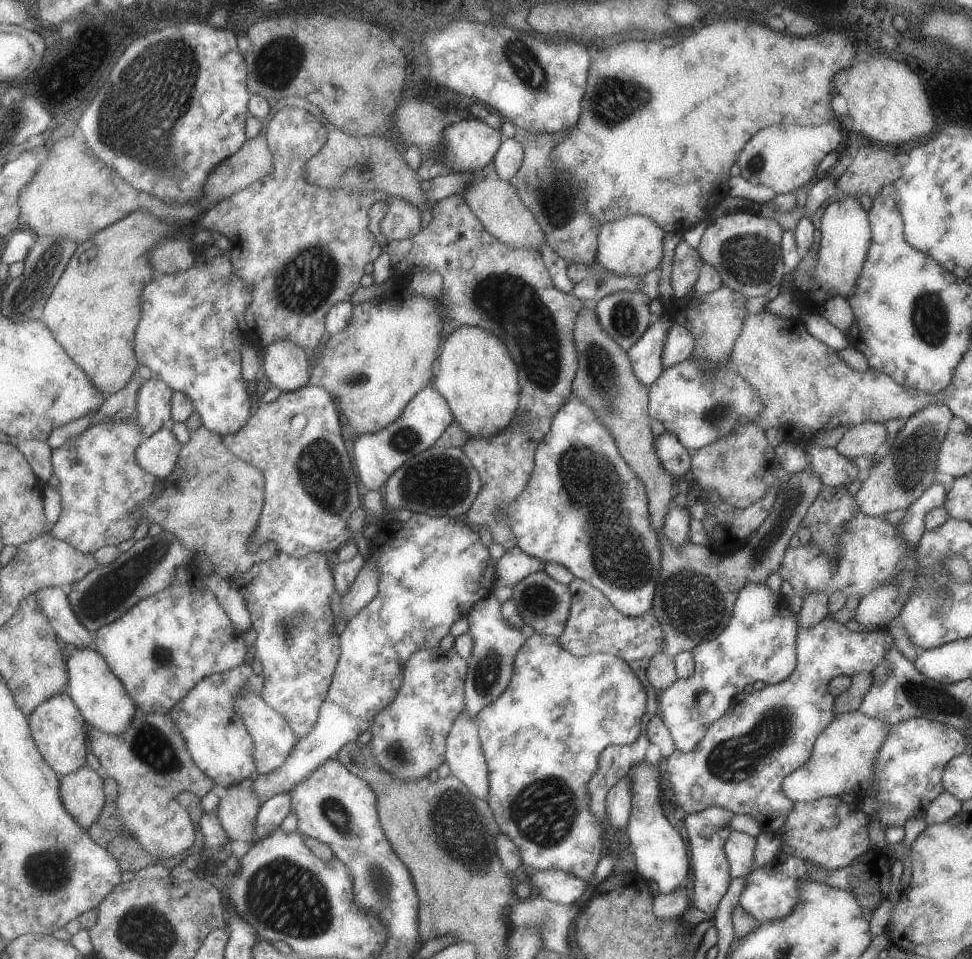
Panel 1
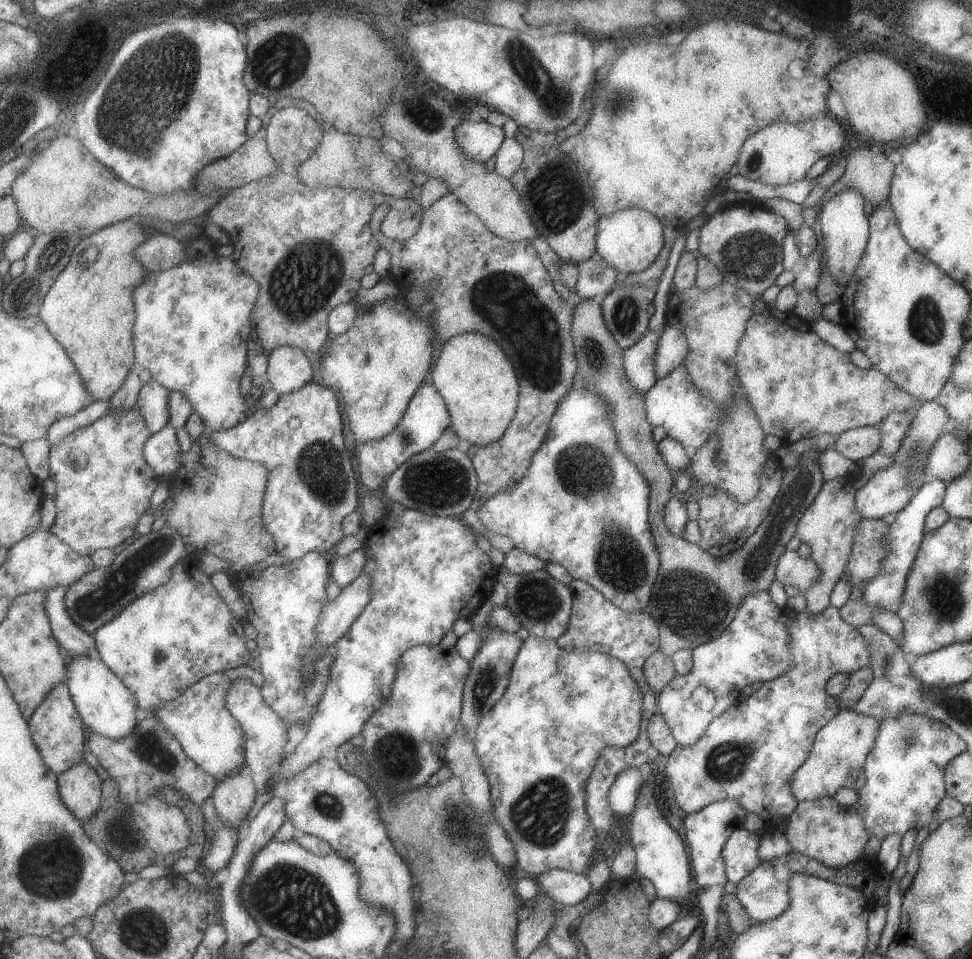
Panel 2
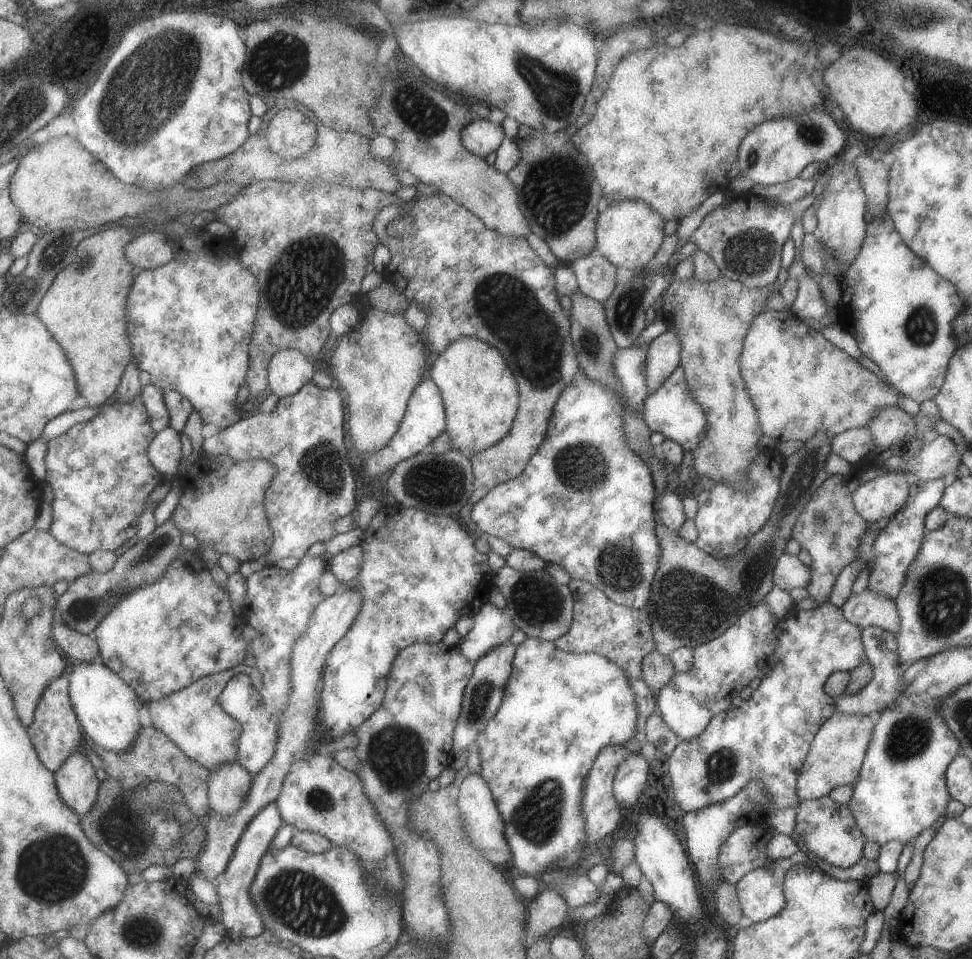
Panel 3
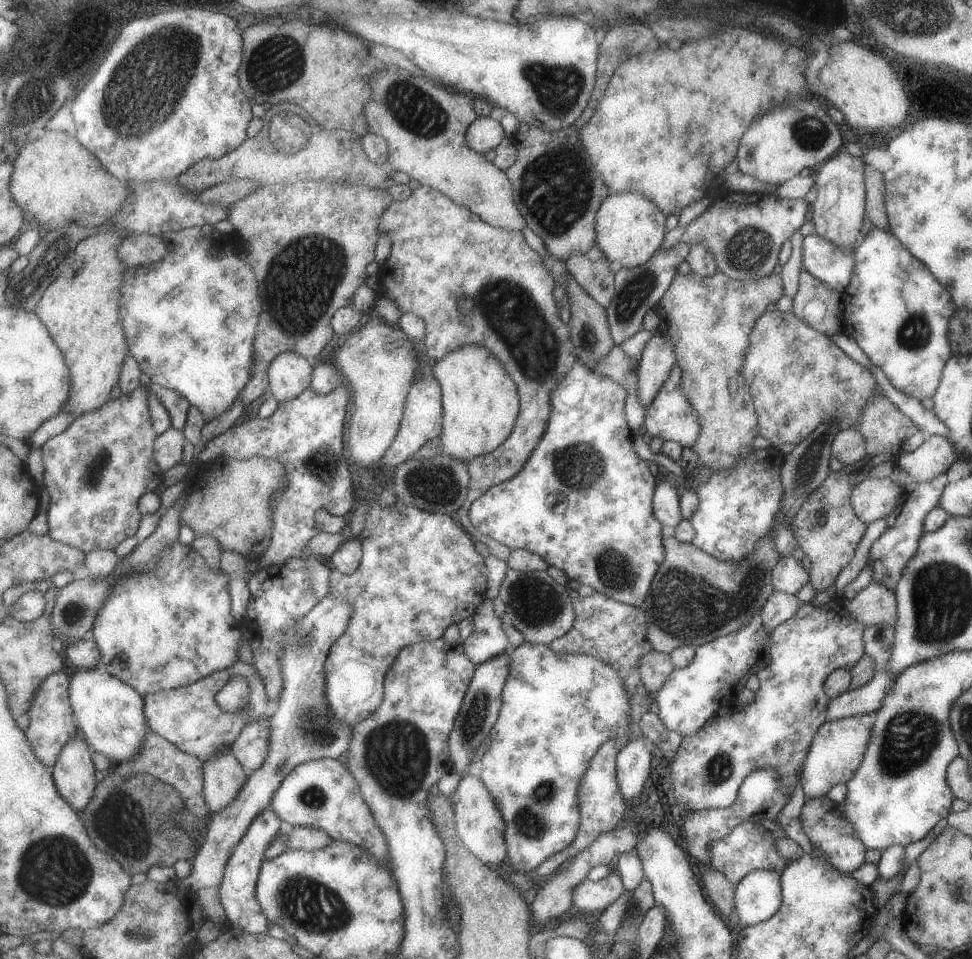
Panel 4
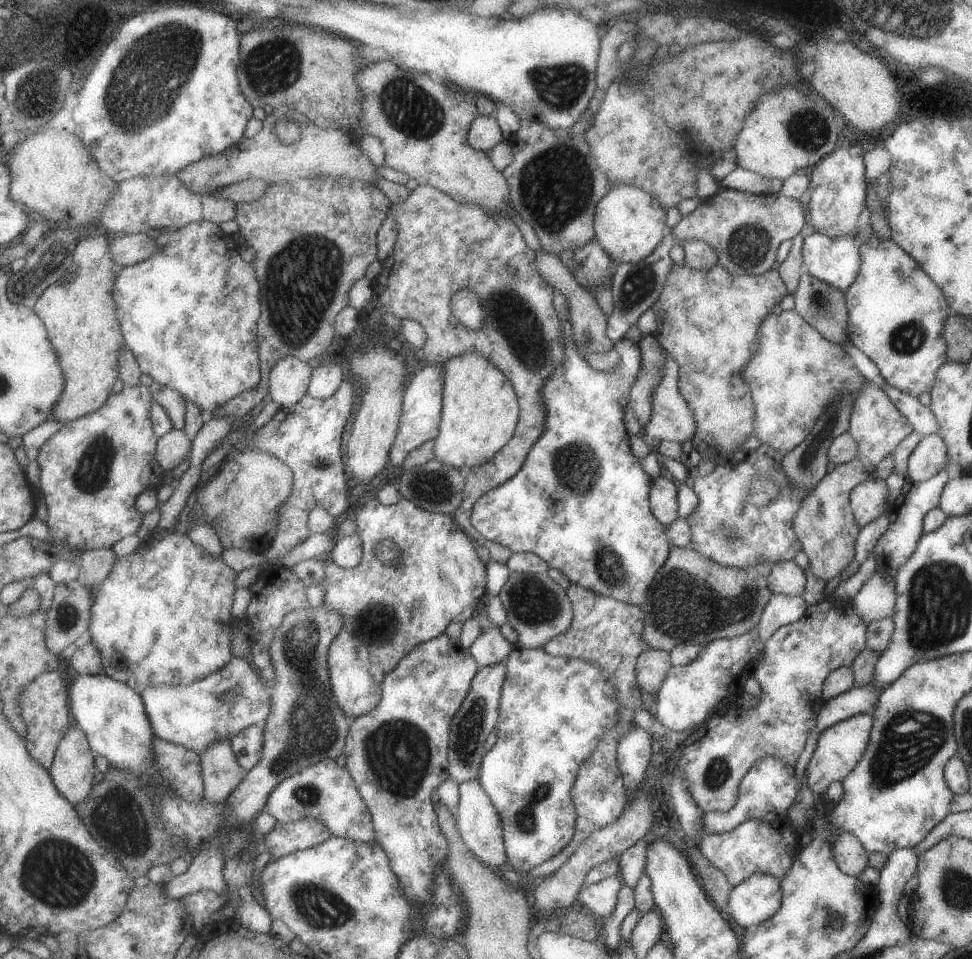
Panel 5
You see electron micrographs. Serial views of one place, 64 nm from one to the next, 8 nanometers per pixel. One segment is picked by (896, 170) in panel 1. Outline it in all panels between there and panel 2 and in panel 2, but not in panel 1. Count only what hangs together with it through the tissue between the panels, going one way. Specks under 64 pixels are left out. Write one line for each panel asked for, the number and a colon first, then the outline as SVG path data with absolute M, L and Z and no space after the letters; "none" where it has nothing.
2: M859 148L851 158L847 158L847 168L843 176L823 194L823 200L833 200L837 194L855 190L871 202L873 208L887 200L891 190L891 180L895 176L895 166L887 160L883 152L873 148Z

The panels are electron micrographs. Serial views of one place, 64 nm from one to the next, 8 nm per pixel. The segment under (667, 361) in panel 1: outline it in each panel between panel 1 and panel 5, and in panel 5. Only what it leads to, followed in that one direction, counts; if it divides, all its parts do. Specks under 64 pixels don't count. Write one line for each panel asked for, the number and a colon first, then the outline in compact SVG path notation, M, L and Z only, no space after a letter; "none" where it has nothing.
2: M665 324L665 330L659 336L657 352L655 352L657 380L673 372L677 366L681 366L687 358L687 352L689 352L689 344L685 334L673 324Z
3: M669 330L647 344L647 396L655 392L679 366L679 352L679 340Z
4: M653 336L647 340L643 360L639 366L639 402L643 408L647 408L657 392L661 390L663 382L667 380L671 366L675 366L675 354L673 346L665 336Z
5: M643 336L641 338L643 348L643 368L639 372L639 380L635 382L635 388L631 392L629 406L635 410L641 426L647 428L649 416L651 416L651 392L661 380L661 366L663 366L663 354L665 350L657 344L655 336Z

